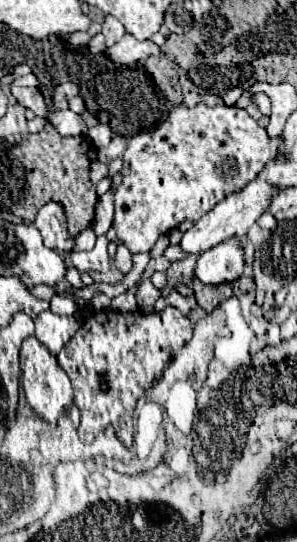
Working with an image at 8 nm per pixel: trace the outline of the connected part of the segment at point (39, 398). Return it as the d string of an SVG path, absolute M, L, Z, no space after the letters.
M29 336L23 346L21 346L21 370L23 370L23 378L21 378L21 386L25 390L25 398L27 398L27 404L31 406L31 410L55 424L57 418L61 414L67 414L71 404L73 404L73 388L71 388L71 380L67 376L67 372L59 366L57 358L45 348L45 344L41 344L35 336Z

